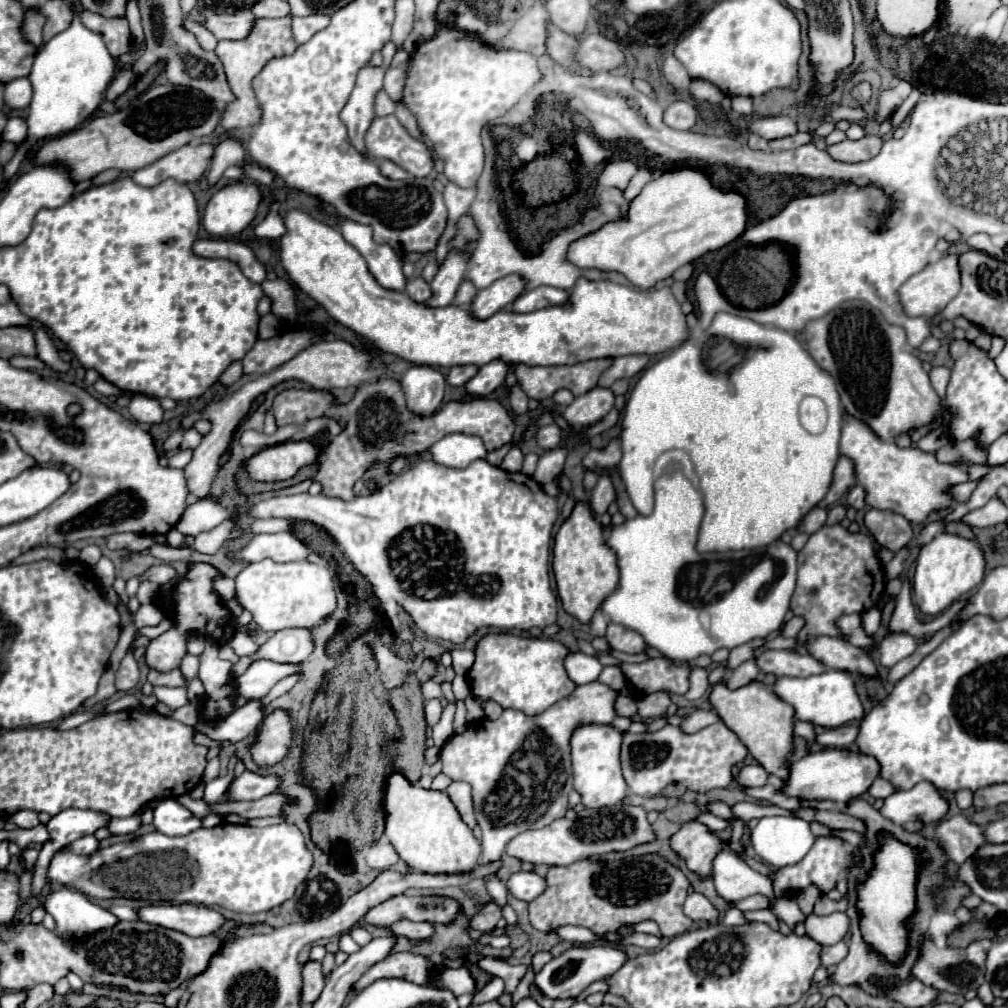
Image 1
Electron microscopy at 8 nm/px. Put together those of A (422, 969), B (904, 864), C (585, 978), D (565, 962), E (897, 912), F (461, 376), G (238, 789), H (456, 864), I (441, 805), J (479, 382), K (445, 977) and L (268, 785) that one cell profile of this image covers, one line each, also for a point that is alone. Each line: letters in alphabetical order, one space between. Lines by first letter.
A
B E
C D
F
G L
H I
J
K

